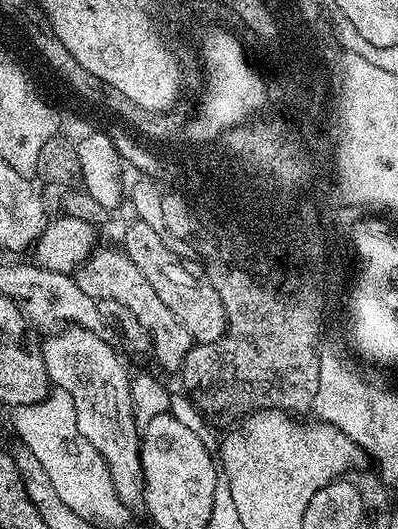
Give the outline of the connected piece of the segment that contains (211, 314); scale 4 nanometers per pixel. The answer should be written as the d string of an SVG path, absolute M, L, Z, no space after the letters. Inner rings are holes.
M136 221L131 224L127 229L128 232L124 235L124 244L122 250L124 254L128 255L130 261L134 263L142 271L142 277L146 277L146 281L150 281L150 285L154 287L154 293L158 293L159 300L162 305L166 305L166 309L170 309L170 313L174 313L174 317L178 317L178 321L185 329L192 329L192 334L199 335L200 339L215 339L220 334L221 324L223 323L223 315L221 312L224 310L222 301L219 299L218 293L212 288L211 283L199 279L194 272L188 267L183 267L178 260L172 256L172 251L167 247L162 235L156 232L152 225Z

